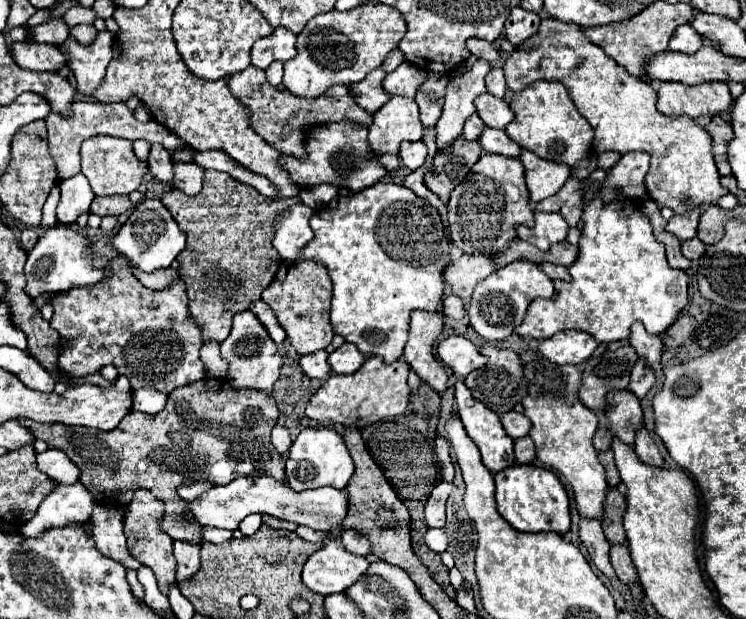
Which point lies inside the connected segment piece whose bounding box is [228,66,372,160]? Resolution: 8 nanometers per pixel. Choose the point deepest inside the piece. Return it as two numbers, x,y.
283,120

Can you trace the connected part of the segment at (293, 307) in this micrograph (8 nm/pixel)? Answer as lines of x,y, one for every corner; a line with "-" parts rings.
312,260
292,264
284,280
274,280
270,286
264,288
262,300
268,302
268,306
274,310
280,326
288,334
290,344
300,356
322,350
332,342
334,338
334,332
330,326
332,280
322,264

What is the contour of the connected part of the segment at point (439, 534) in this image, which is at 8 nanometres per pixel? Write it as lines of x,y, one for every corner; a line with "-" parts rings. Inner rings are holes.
428,528
424,540
426,540
428,548
434,550
434,552
444,552
446,550
446,544
448,544
446,532
442,528

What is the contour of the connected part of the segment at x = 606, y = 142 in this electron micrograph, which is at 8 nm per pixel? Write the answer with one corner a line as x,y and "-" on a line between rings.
556,18
542,20
538,32
532,38
528,38
526,42
522,42
512,52
512,56
508,56
508,60
504,64
504,72
506,72
508,88
512,88
514,92
520,92
526,86
530,86
532,82
542,80
542,78
562,82
568,88
570,98
576,104
578,112
594,128
594,138
598,140
598,148
596,148
596,140
594,140
594,150
598,150
598,154
602,154
606,150
616,150
620,154
636,152
636,150
648,152
650,154
650,170
646,174
646,190
660,208
668,206
676,214
684,214
702,204
716,204
716,200
720,196
728,194
728,190
724,186
720,186
720,174
718,174
718,168
712,158
710,134
706,134
706,130
688,116
660,114
656,110
656,90
652,84
628,74
620,64
616,64
612,58
608,58
598,46
594,46
582,34
580,26
574,26
572,22
562,22

